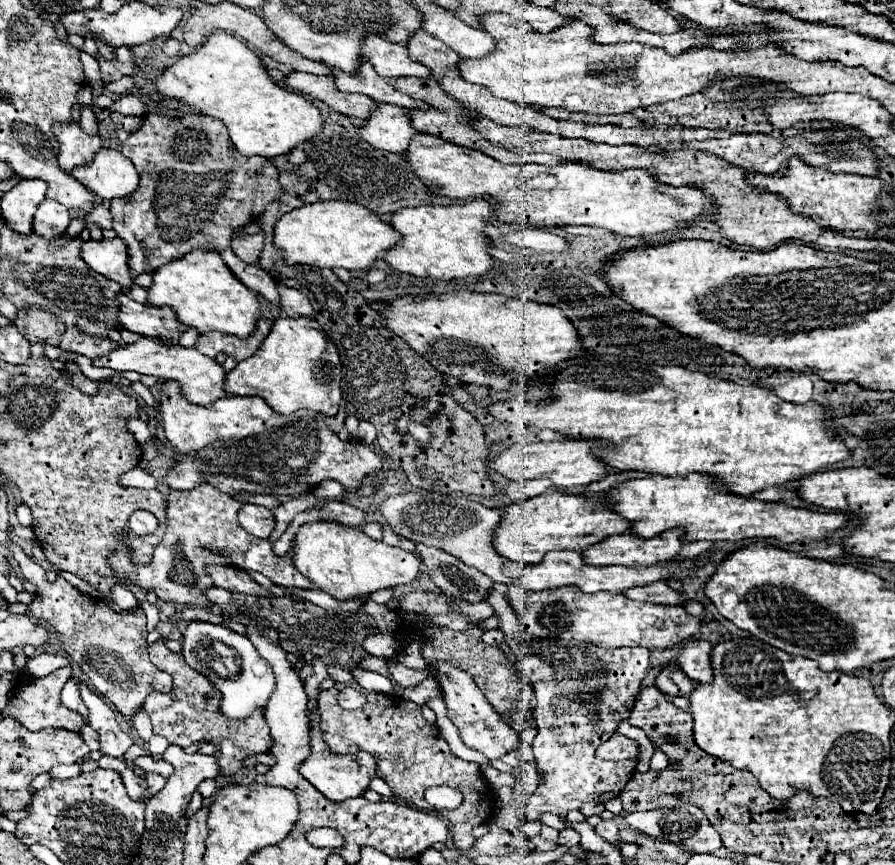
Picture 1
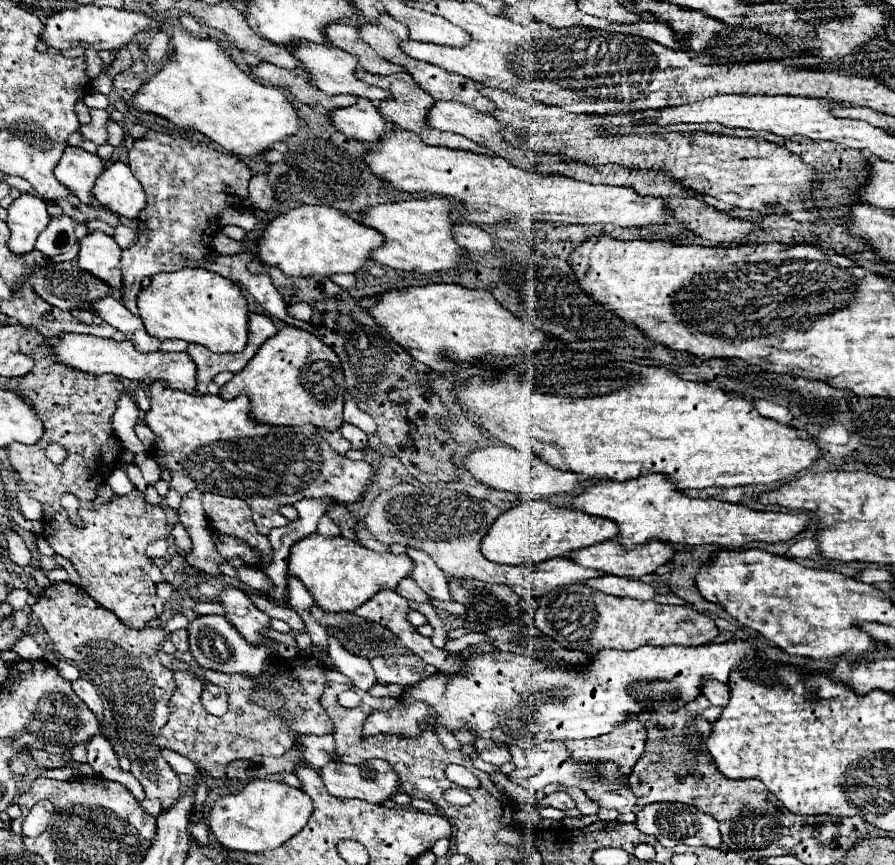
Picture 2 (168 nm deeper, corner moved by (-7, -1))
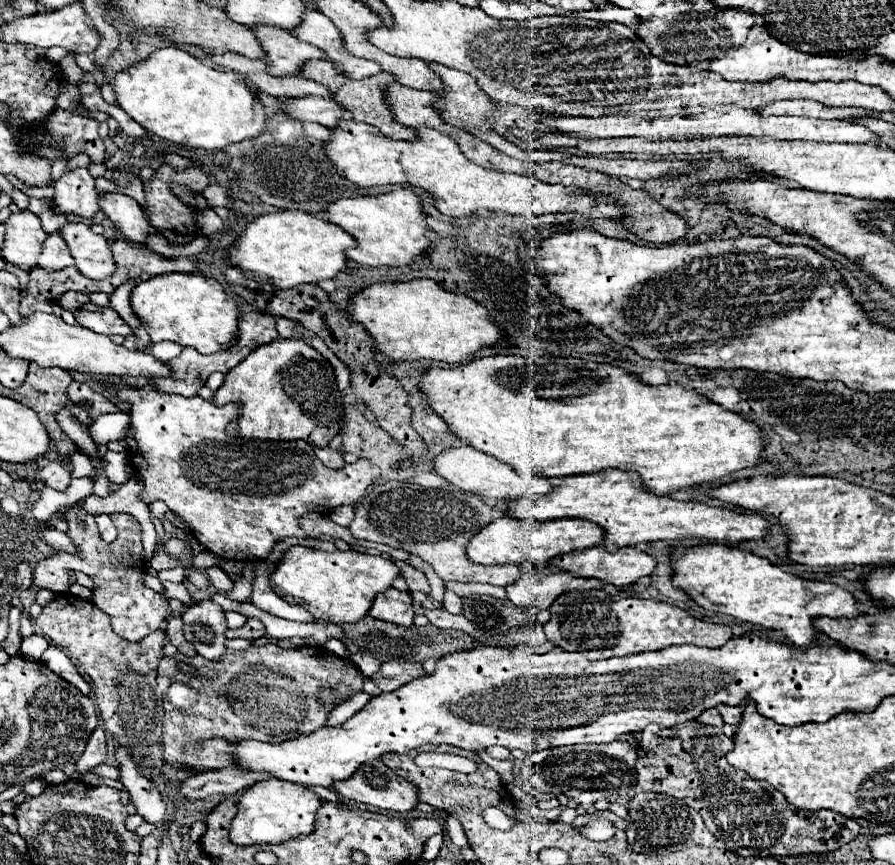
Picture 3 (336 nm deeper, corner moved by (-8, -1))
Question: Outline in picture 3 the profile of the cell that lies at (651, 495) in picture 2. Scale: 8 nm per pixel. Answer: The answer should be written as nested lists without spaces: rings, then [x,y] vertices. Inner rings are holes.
[[[606,469],[602,475],[564,477],[556,489],[544,497],[522,497],[510,501],[510,517],[526,521],[548,521],[560,517],[582,517],[598,523],[604,531],[604,547],[614,553],[622,547],[654,541],[758,541],[770,531],[770,521],[756,513],[736,513],[724,507],[710,507],[698,501],[678,501],[654,495],[644,489],[642,479],[634,471]]]

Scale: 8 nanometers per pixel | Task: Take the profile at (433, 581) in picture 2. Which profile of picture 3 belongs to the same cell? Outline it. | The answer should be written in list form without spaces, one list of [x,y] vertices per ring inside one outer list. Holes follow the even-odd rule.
[[[444,589],[444,607],[450,611],[450,613],[460,613],[462,611],[462,601],[460,601],[460,597],[454,593],[454,591],[450,591],[450,589]]]

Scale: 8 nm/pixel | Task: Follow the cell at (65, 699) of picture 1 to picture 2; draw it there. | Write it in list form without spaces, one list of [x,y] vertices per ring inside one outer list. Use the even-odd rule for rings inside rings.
[[[60,659],[55,663],[55,667],[63,678],[74,681],[76,679],[79,679],[80,673],[77,667],[69,664],[67,661]]]

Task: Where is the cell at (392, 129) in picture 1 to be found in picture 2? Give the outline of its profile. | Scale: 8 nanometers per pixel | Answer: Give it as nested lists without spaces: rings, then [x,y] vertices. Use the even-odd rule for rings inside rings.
[[[357,99],[355,105],[329,111],[329,121],[345,137],[361,139],[367,143],[377,143],[381,133],[397,129],[395,125],[385,125],[385,121],[381,121],[377,107],[369,99]]]

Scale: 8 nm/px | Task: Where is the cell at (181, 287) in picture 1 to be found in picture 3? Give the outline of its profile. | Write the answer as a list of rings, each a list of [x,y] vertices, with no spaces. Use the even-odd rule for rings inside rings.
[[[164,273],[134,287],[130,303],[152,343],[174,341],[182,347],[196,347],[204,355],[230,349],[238,341],[238,305],[224,287],[200,273]]]

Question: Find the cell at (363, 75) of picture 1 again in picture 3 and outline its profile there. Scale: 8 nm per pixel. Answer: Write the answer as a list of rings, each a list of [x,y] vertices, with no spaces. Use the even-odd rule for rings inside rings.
[[[258,25],[254,27],[254,35],[266,49],[270,73],[278,77],[300,75],[302,65],[306,65],[306,61],[326,59],[322,49],[314,49],[314,45],[306,45],[304,41],[298,41],[292,33],[278,27]]]

